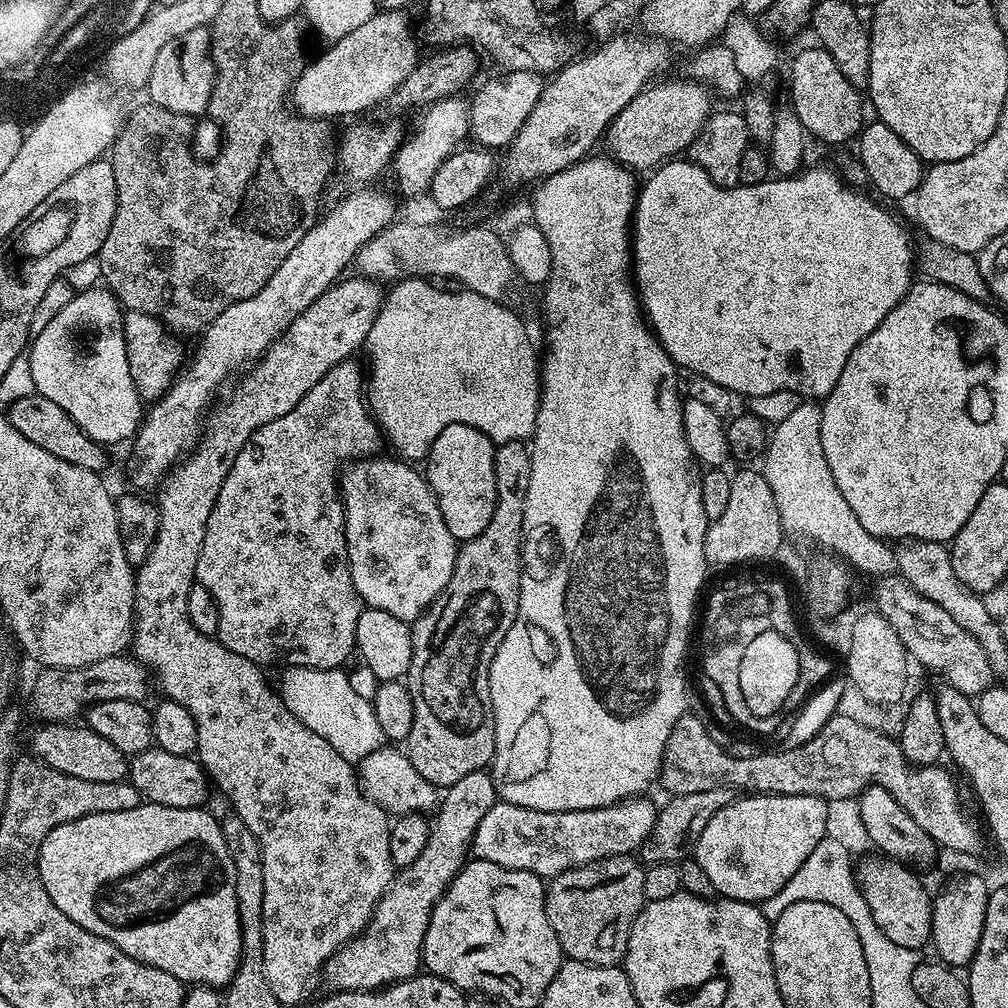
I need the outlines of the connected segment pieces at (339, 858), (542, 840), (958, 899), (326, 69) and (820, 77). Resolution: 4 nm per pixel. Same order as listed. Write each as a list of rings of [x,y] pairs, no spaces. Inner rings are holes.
[[[353,275],[349,280],[347,278],[341,279],[339,282],[333,284],[331,288],[327,288],[301,316],[294,318],[294,322],[290,327],[272,343],[264,352],[264,355],[239,377],[239,380],[241,379],[240,385],[229,394],[228,400],[222,401],[223,399],[221,399],[207,413],[207,431],[201,435],[200,443],[181,459],[180,463],[164,477],[162,483],[159,485],[158,493],[160,492],[160,500],[158,499],[158,507],[160,510],[160,529],[158,530],[158,538],[154,542],[150,554],[139,564],[134,572],[136,577],[136,619],[132,622],[131,655],[135,656],[148,669],[149,673],[154,677],[155,683],[156,680],[160,683],[160,688],[164,691],[163,695],[167,699],[178,702],[182,706],[186,706],[186,710],[190,710],[190,715],[194,718],[194,726],[198,726],[198,746],[196,747],[195,755],[198,757],[200,763],[204,765],[204,770],[208,773],[211,783],[215,787],[217,784],[228,795],[229,802],[236,807],[233,808],[235,815],[240,816],[242,822],[246,822],[246,826],[250,826],[250,834],[254,834],[254,838],[258,838],[258,842],[260,843],[260,849],[262,850],[262,878],[266,878],[266,894],[262,894],[262,926],[264,927],[266,982],[270,982],[270,990],[274,990],[274,998],[278,998],[278,1002],[282,1006],[300,1004],[307,998],[308,991],[312,988],[312,983],[318,980],[318,977],[321,975],[324,963],[343,944],[348,943],[348,941],[358,936],[360,931],[368,925],[376,909],[376,904],[382,898],[384,891],[392,885],[394,865],[390,858],[390,834],[392,833],[390,816],[389,813],[384,811],[384,808],[378,806],[370,797],[364,794],[364,789],[360,787],[360,777],[357,769],[354,767],[353,761],[342,758],[342,754],[338,754],[338,750],[334,750],[334,746],[330,746],[330,742],[326,742],[326,738],[318,738],[318,734],[314,734],[314,730],[302,726],[302,722],[298,722],[298,718],[294,718],[294,714],[290,714],[290,710],[280,698],[279,691],[273,685],[272,688],[268,685],[268,680],[264,677],[265,669],[261,665],[250,662],[250,658],[242,658],[242,654],[234,654],[230,650],[226,650],[226,646],[222,646],[216,636],[207,636],[198,630],[194,630],[194,622],[190,622],[190,614],[186,614],[186,601],[190,599],[190,590],[196,578],[196,563],[198,562],[198,554],[202,550],[202,538],[206,538],[206,522],[210,522],[210,510],[214,510],[214,502],[218,502],[218,494],[222,490],[222,482],[226,482],[226,474],[230,474],[230,466],[234,466],[234,458],[238,458],[242,446],[246,446],[249,438],[262,426],[266,426],[266,422],[274,422],[274,418],[282,418],[282,414],[290,414],[290,410],[294,410],[294,406],[298,406],[298,402],[302,402],[304,395],[335,364],[341,364],[342,361],[356,354],[352,352],[359,353],[364,339],[368,337],[370,326],[374,324],[374,318],[378,318],[380,303],[385,298],[385,293],[382,291],[381,285],[375,279],[369,279],[365,275]]]
[[[633,798],[601,808],[565,812],[543,812],[497,802],[490,814],[482,818],[474,834],[471,855],[477,860],[494,862],[494,866],[553,878],[576,865],[635,853],[650,834],[657,811],[657,805],[652,805],[648,798]]]
[[[978,874],[956,875],[938,895],[935,895],[932,903],[932,946],[935,946],[937,956],[948,967],[964,968],[971,963],[977,952],[978,942],[981,941],[982,926],[985,924],[986,902],[988,901],[989,884]]]
[[[377,10],[370,19],[355,27],[336,43],[329,43],[325,52],[316,61],[305,63],[304,71],[292,85],[290,104],[301,116],[313,118],[333,118],[332,116],[355,117],[355,112],[364,112],[375,104],[383,105],[398,86],[402,86],[406,74],[414,70],[422,52],[416,49],[416,40],[412,37],[412,28],[408,25],[409,13],[404,10]]]
[[[819,46],[804,48],[793,58],[790,105],[809,137],[817,136],[824,144],[844,144],[851,136],[852,139],[859,137],[860,129],[866,123],[864,108],[860,105],[860,96],[862,100],[861,89],[855,88],[846,78],[846,74],[842,74],[842,70],[838,70],[838,62],[834,62],[834,58],[830,58],[830,54],[825,48]]]

